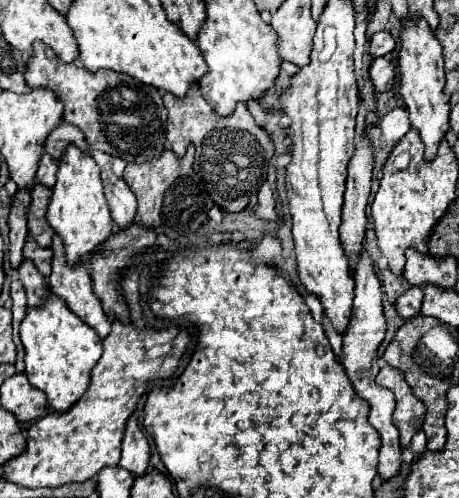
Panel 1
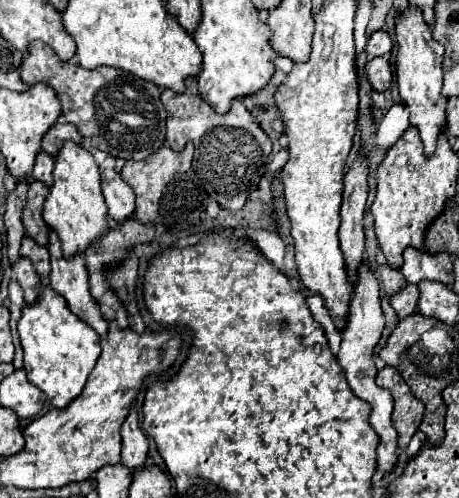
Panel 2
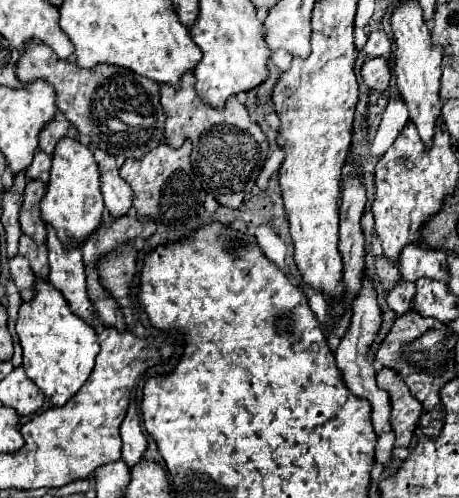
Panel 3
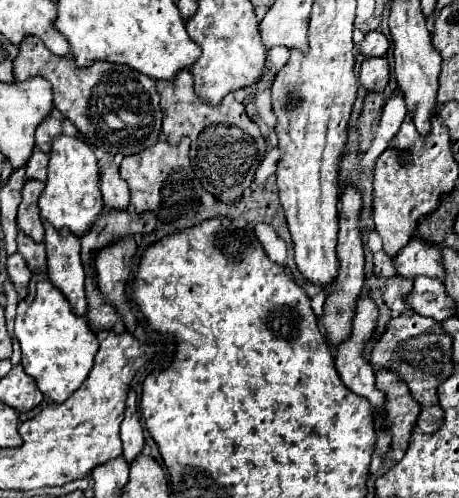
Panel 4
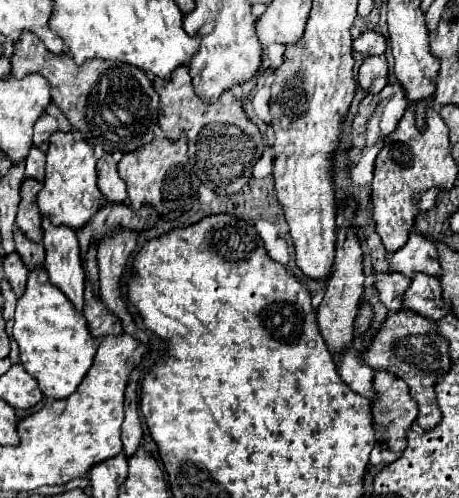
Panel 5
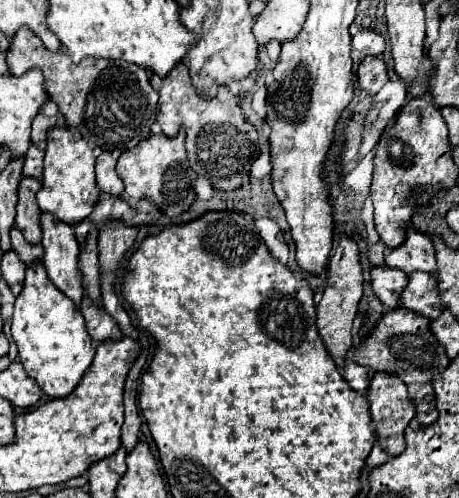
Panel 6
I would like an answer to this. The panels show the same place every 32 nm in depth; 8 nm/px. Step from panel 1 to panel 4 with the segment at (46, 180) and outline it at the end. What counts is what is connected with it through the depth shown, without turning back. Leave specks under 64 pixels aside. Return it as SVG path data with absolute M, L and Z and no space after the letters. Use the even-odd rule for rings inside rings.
M34 148L32 156L30 156L28 164L26 164L26 176L44 182L46 180L46 166L48 166L48 154Z

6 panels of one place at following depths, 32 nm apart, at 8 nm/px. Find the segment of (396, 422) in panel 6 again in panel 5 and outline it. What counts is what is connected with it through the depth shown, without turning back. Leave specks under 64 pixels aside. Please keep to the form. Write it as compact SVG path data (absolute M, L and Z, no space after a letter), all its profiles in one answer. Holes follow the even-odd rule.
M376 372L372 386L376 388L376 400L372 400L376 432L384 448L404 452L406 430L416 420L418 406L410 398L406 382L392 372Z

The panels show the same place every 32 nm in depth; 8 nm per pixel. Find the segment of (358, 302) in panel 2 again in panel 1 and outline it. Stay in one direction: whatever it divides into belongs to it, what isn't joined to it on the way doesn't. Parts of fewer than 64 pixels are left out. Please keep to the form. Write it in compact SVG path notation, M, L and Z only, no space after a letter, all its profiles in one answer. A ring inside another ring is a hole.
M362 254L360 260L356 262L354 268L354 282L356 282L356 296L354 296L354 306L352 306L352 318L350 324L346 328L346 332L342 334L342 354L340 354L340 364L346 370L348 380L352 382L356 394L360 398L364 398L370 404L370 424L378 430L380 438L382 438L382 446L380 446L380 464L378 464L378 472L382 476L382 480L394 476L400 468L400 444L398 444L398 430L392 424L392 412L394 412L394 394L390 390L380 388L374 380L378 374L378 346L384 338L386 332L386 320L382 314L382 290L380 290L380 280L374 272L374 262Z

